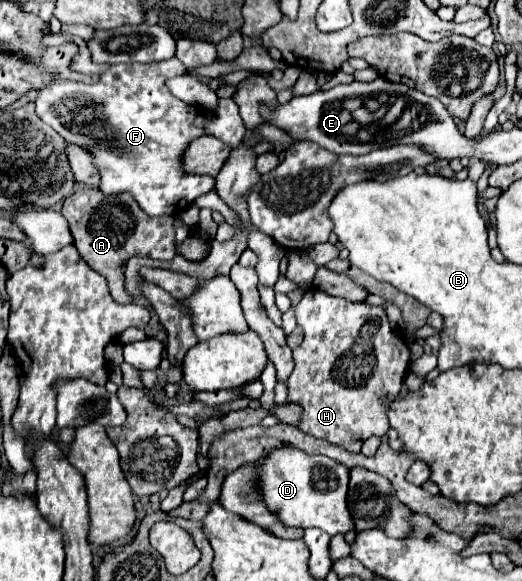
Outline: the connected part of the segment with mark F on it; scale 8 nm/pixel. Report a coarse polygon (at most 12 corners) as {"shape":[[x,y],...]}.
{"shape":[[164,62],[116,64],[96,84],[54,80],[36,114],[90,152],[104,194],[148,216],[215,191],[188,174],[202,110],[172,96]]}

